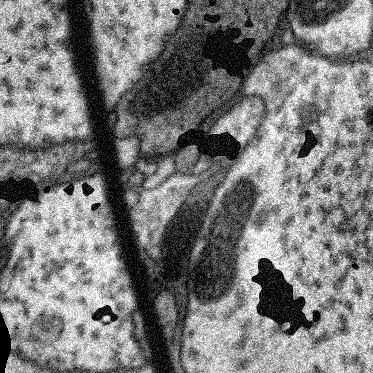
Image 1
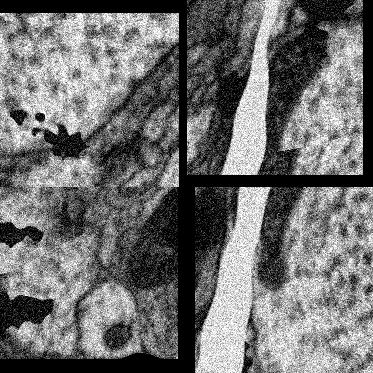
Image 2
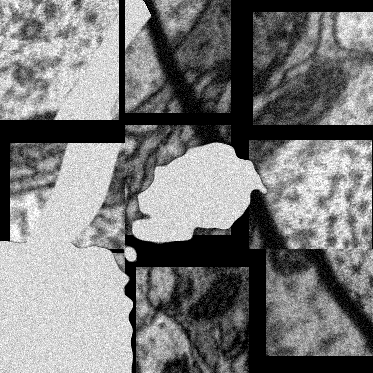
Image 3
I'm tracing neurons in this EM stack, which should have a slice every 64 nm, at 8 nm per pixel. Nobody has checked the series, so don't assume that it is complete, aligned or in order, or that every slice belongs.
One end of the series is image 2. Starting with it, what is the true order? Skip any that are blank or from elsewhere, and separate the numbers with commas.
2, 3, 1

